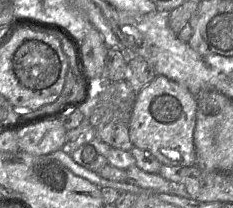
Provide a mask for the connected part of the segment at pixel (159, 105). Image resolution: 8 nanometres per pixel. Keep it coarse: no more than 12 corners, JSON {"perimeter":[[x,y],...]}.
{"perimeter":[[157,75],[136,95],[133,146],[194,166],[196,97]]}

